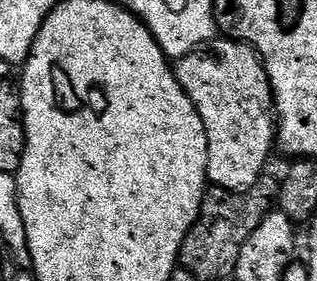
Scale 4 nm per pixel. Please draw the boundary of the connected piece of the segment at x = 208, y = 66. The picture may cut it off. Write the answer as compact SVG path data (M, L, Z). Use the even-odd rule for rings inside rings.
M219 36L178 59L173 69L181 88L189 96L189 100L193 100L193 108L197 108L205 124L205 136L209 144L208 183L212 187L220 186L226 190L248 190L257 185L260 178L264 177L266 170L263 169L267 166L271 146L273 150L277 142L275 100L271 97L271 81L267 78L259 53L243 42Z

